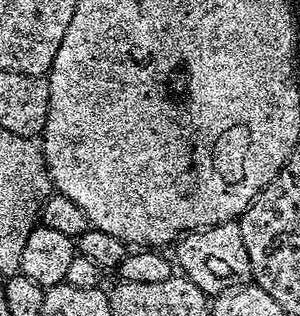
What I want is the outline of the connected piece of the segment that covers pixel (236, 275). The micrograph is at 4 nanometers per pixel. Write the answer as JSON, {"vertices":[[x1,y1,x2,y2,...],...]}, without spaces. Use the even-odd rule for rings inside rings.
{"vertices":[[236,221,187,234,175,249,174,261,179,272,210,299,222,298,253,284,250,255,246,255,246,243,242,243,242,231]]}

